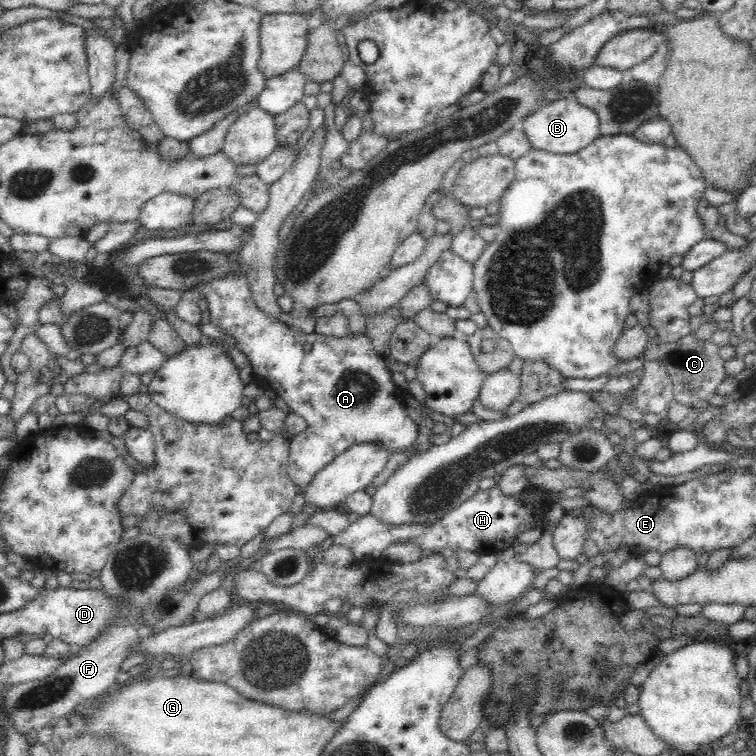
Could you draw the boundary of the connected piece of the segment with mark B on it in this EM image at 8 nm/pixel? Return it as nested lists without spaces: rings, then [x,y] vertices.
[[[556,100],[541,106],[524,118],[522,130],[532,149],[546,150],[554,154],[574,154],[598,137],[598,117],[576,100]]]

